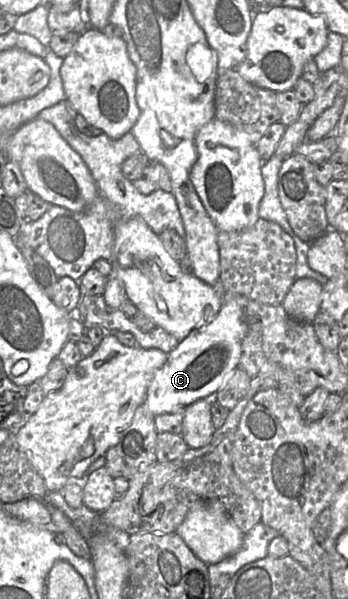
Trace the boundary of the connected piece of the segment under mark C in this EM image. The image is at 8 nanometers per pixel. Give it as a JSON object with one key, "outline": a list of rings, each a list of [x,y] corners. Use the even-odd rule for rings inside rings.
{"outline":[[[224,298],[217,317],[197,326],[168,354],[166,363],[155,372],[148,386],[144,406],[153,415],[185,411],[185,408],[203,398],[213,398],[231,373],[239,367],[242,340],[246,325],[240,304],[233,298]]]}

